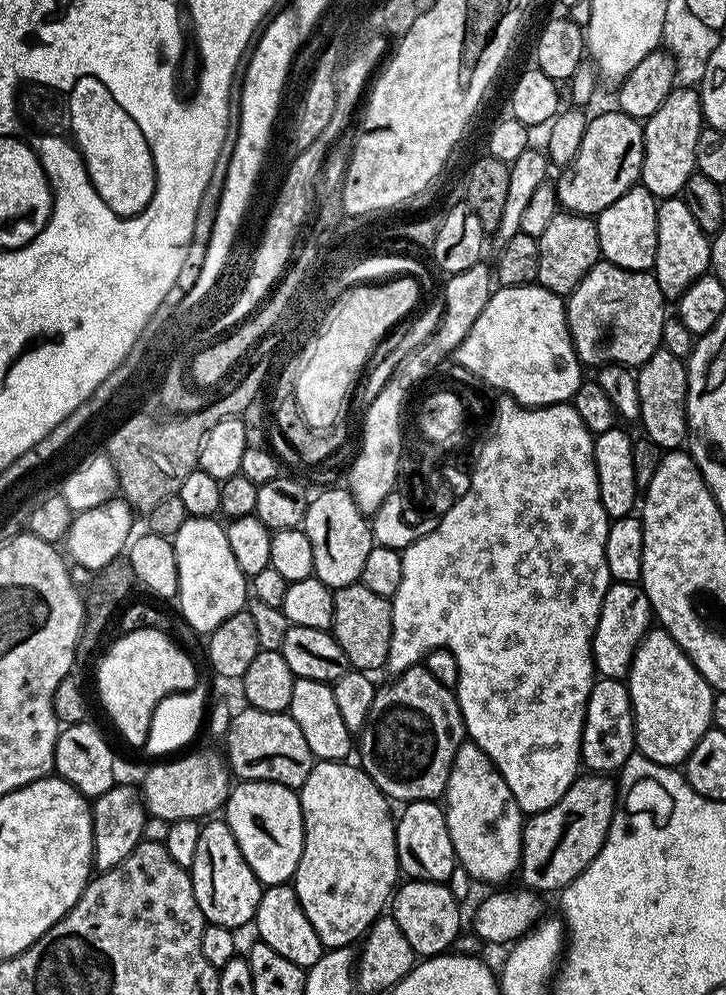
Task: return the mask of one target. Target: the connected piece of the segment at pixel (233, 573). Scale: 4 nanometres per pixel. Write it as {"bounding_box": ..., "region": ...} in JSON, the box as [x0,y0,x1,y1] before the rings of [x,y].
{"bounding_box":[172,518,250,634],"region":[[[190,518],[178,530],[172,540],[174,554],[178,558],[178,605],[184,620],[196,632],[203,634],[212,631],[226,622],[231,615],[245,611],[250,599],[250,580],[242,570],[238,570],[238,561],[230,550],[230,542],[224,533],[225,525],[216,518]]]}

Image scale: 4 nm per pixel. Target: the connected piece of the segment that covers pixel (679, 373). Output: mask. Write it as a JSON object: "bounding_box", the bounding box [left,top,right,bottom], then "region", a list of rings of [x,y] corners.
{"bounding_box":[636,346,688,450],"region":[[[662,346],[636,372],[638,382],[638,402],[640,403],[639,427],[644,427],[643,435],[652,440],[662,450],[680,450],[688,438],[688,369],[685,361],[670,354]]]}

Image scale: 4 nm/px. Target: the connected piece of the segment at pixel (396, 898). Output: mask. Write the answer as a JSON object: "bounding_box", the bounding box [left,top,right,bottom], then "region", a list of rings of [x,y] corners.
{"bounding_box":[390,879,461,958],"region":[[[405,879],[390,900],[390,914],[398,922],[398,930],[406,934],[406,942],[417,957],[427,958],[447,953],[460,932],[461,905],[448,889],[447,883]]]}

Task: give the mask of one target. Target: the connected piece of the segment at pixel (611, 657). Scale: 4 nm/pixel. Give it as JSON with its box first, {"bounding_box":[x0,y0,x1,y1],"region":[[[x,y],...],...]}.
{"bounding_box":[592,583,653,680],"region":[[[609,583],[592,640],[595,671],[601,677],[610,680],[624,680],[628,675],[628,668],[632,664],[636,647],[653,624],[652,607],[639,583]]]}

